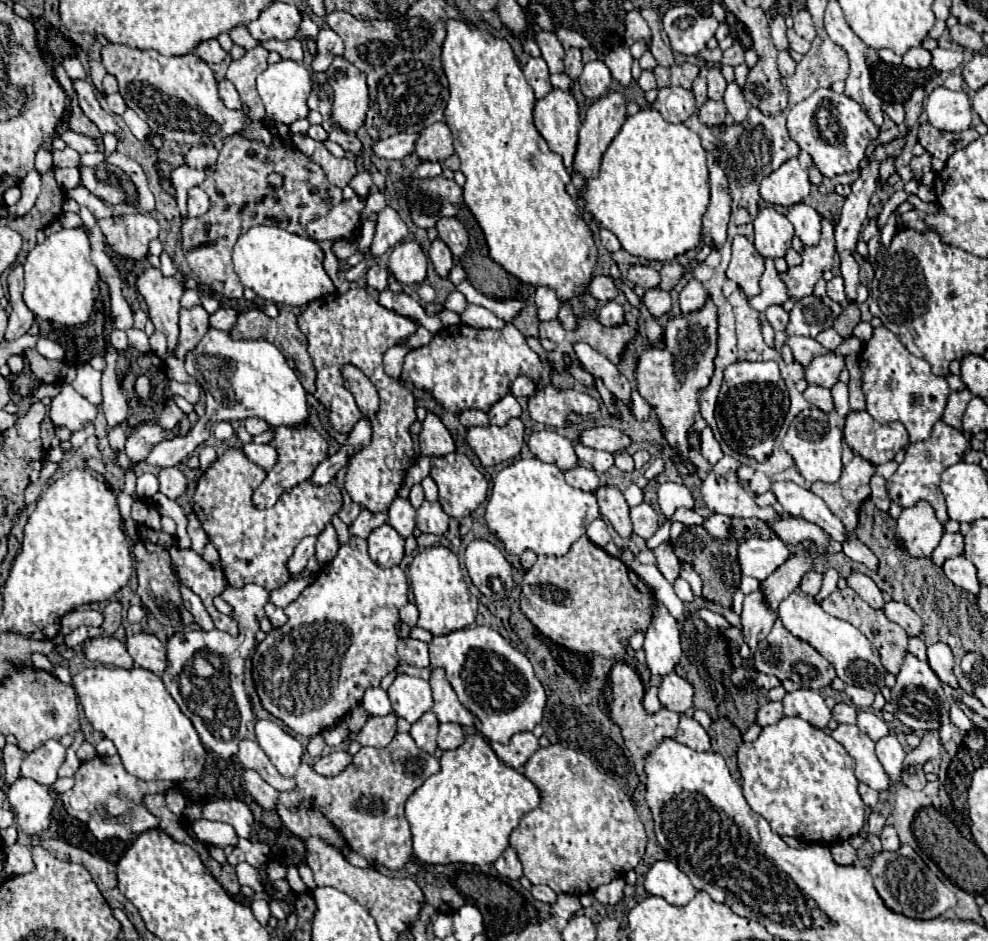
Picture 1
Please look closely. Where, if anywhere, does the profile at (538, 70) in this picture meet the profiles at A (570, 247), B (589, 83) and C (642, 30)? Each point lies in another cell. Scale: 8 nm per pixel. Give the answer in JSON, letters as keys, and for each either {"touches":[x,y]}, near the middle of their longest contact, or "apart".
{"A":{"touches":[528,82]},"B":"apart","C":"apart"}

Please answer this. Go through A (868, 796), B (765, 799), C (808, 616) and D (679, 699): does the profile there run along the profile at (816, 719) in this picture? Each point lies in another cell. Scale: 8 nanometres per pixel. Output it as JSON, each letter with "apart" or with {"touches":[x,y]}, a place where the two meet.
{"A":"apart","B":{"touches":[804,720]},"C":"apart","D":"apart"}

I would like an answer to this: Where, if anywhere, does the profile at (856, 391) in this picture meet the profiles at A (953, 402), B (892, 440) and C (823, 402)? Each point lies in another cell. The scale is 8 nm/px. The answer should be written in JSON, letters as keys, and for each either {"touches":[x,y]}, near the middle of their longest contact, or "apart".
{"A":"apart","B":{"touches":[857,410]},"C":"apart"}

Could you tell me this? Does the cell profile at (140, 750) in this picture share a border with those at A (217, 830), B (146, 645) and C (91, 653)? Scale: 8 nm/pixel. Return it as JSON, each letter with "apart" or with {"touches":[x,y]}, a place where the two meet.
{"A":"apart","B":{"touches":[148,669]},"C":{"touches":[116,666]}}

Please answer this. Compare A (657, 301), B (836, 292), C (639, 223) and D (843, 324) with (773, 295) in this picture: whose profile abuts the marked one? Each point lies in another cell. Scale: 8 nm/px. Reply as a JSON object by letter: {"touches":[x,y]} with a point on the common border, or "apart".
{"A":"apart","B":"apart","C":"apart","D":"apart"}

